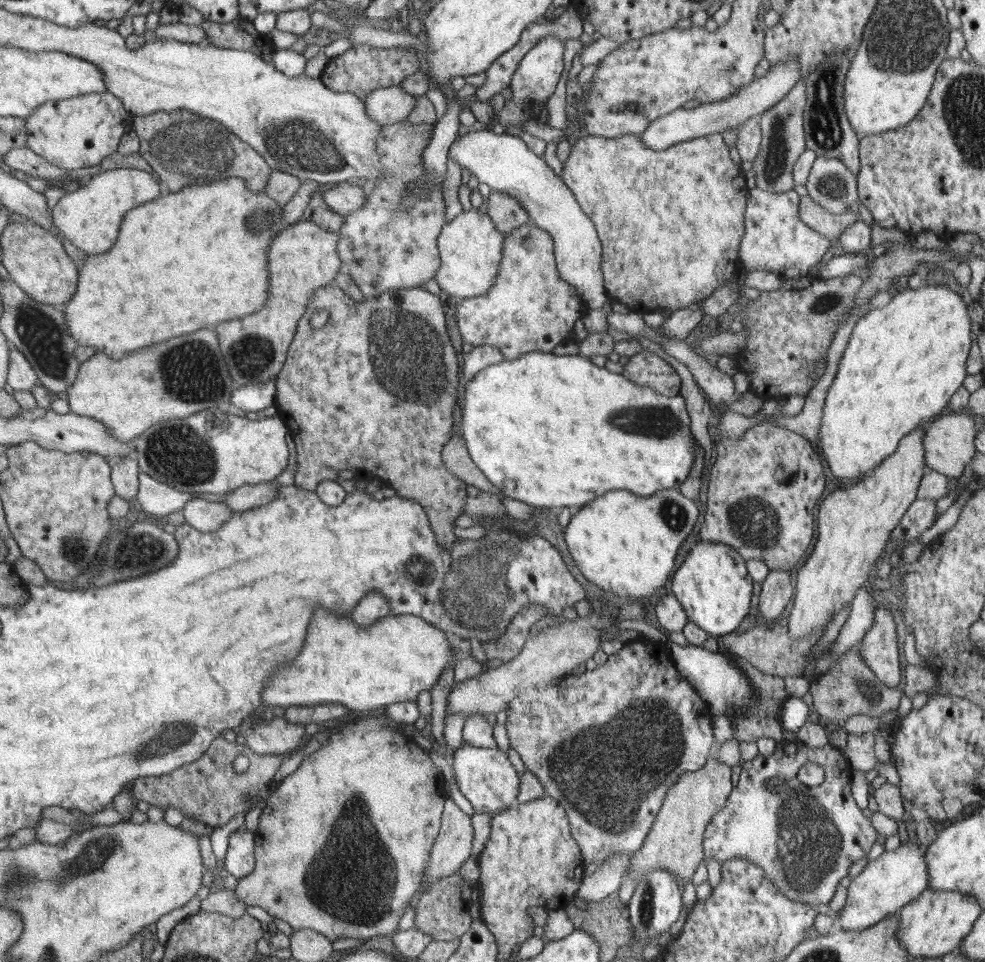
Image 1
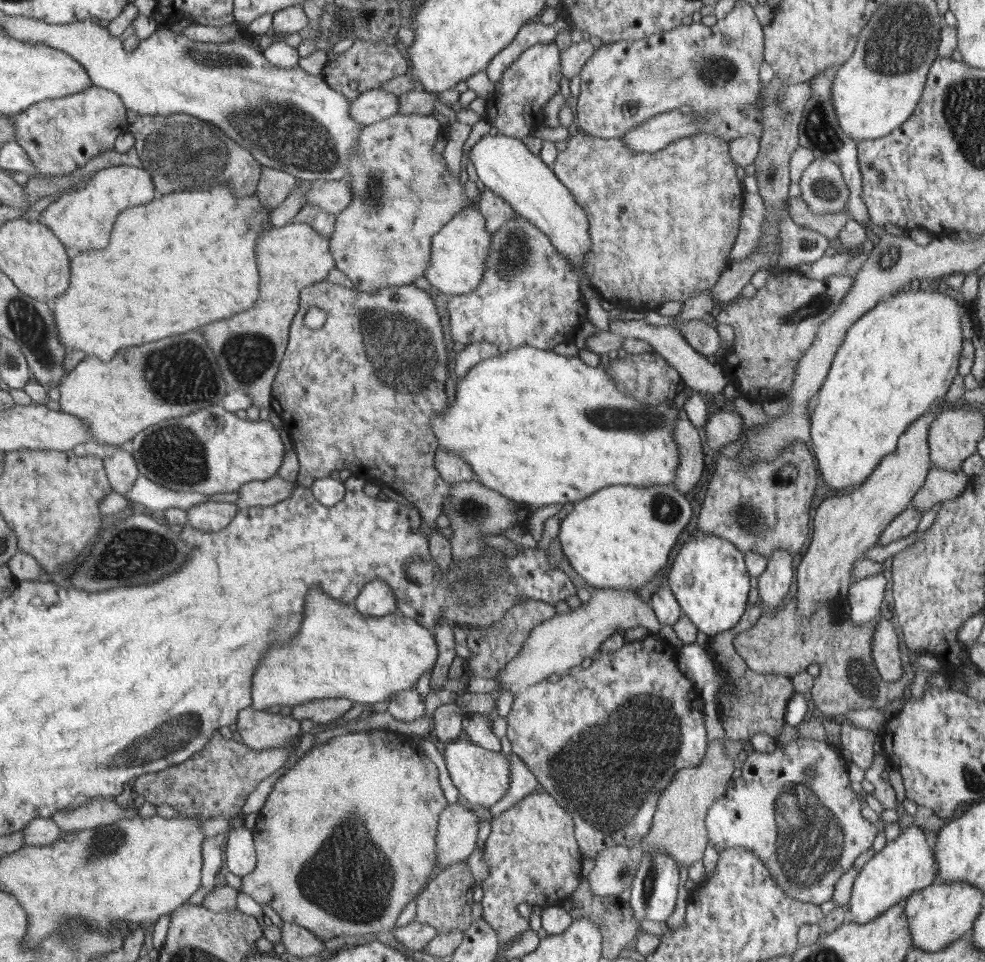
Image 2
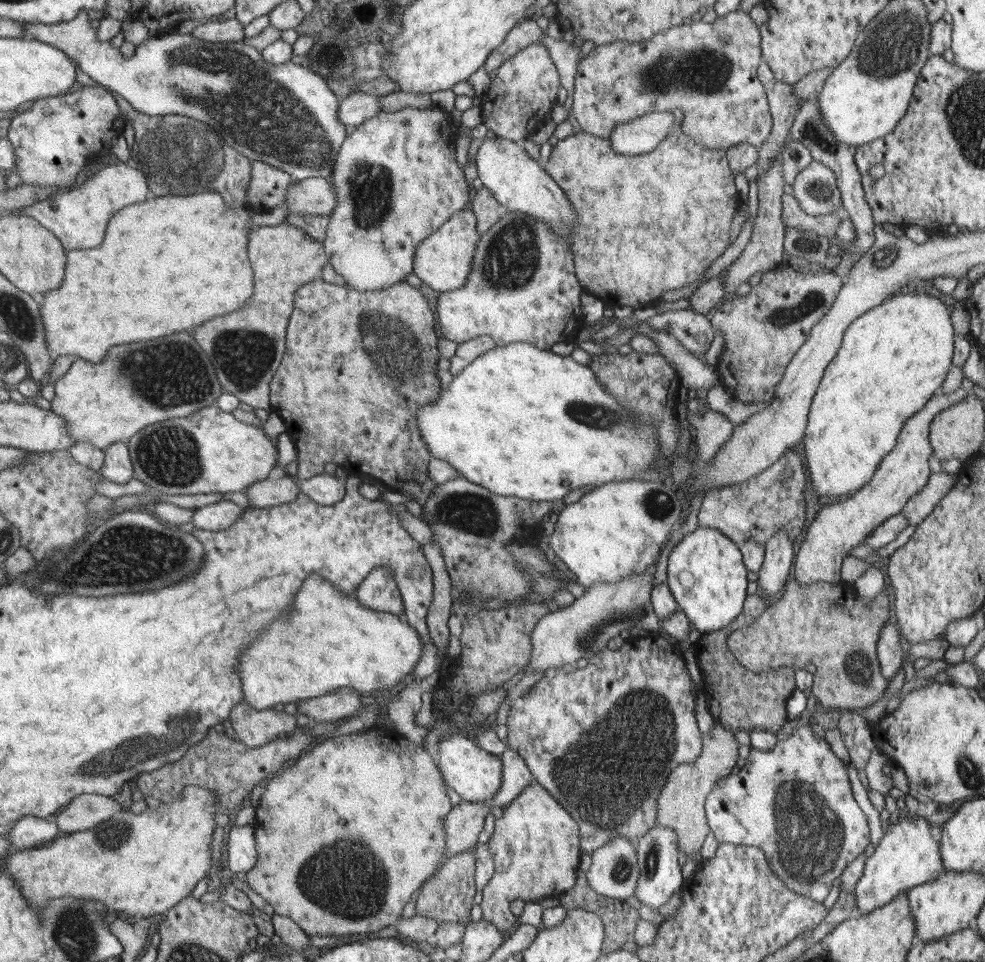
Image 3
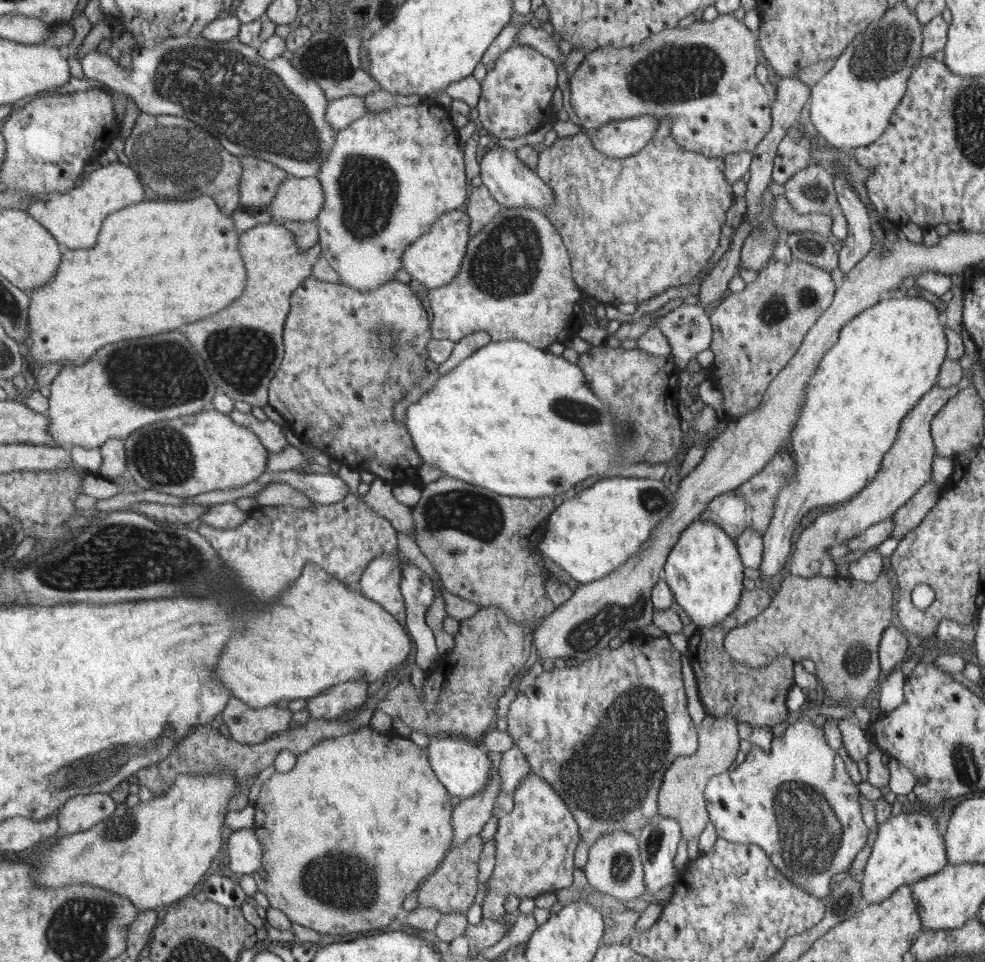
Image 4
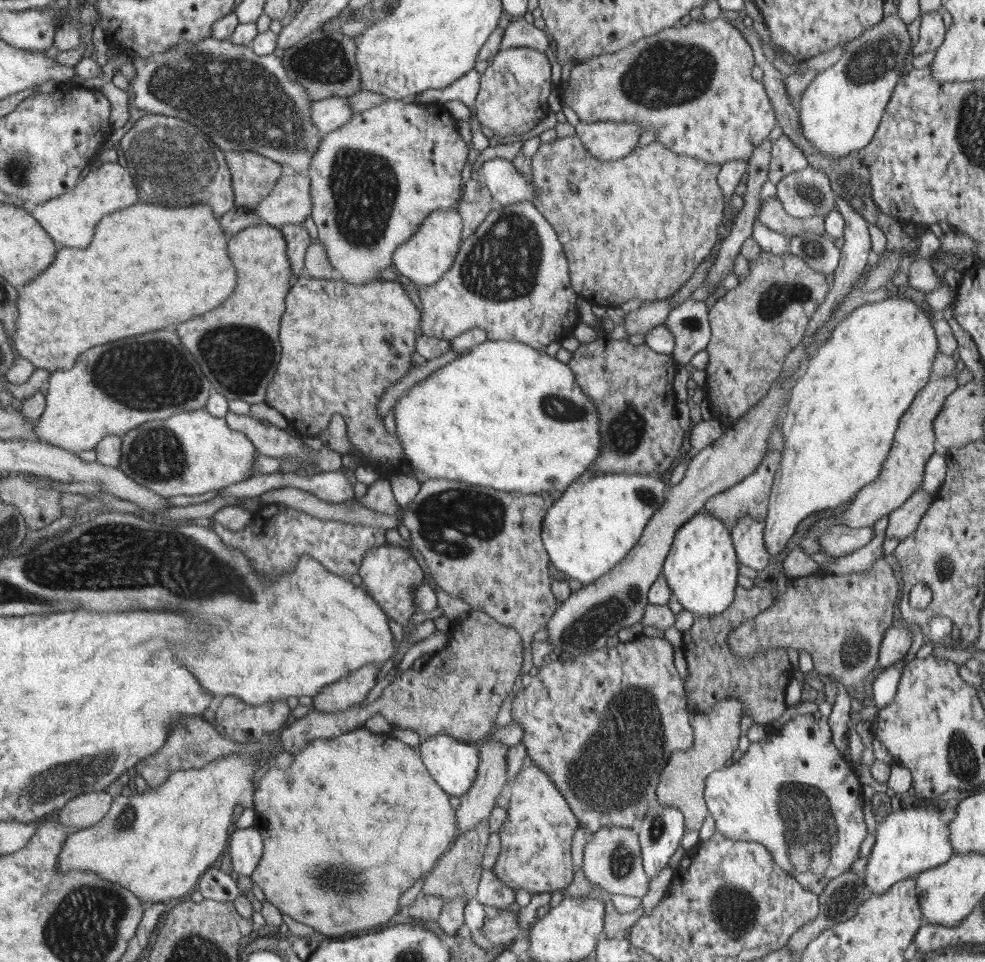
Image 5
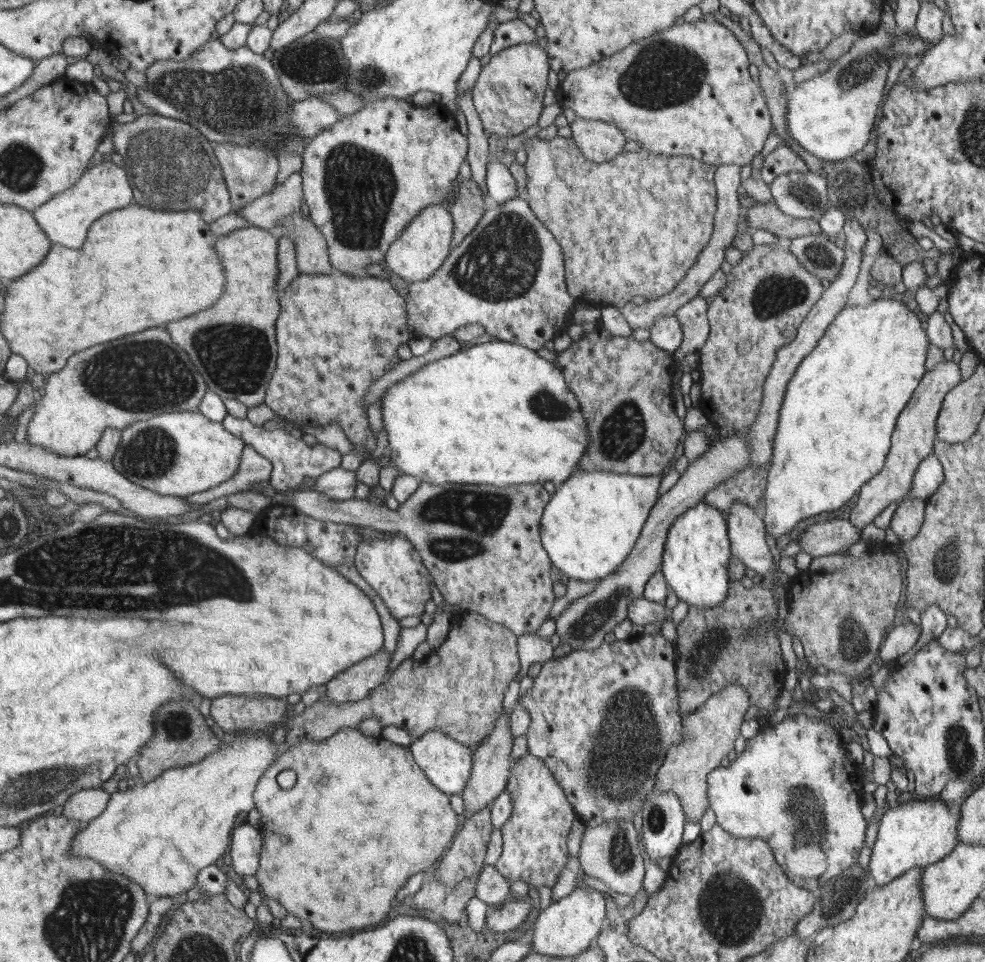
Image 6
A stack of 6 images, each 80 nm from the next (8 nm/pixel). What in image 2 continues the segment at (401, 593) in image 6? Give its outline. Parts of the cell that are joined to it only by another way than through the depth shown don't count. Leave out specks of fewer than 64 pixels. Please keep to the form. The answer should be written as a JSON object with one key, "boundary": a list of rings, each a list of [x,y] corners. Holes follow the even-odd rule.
{"boundary":[[[374,580],[362,588],[361,595],[352,602],[358,613],[368,616],[382,617],[398,613],[398,600],[394,590],[384,581]]]}

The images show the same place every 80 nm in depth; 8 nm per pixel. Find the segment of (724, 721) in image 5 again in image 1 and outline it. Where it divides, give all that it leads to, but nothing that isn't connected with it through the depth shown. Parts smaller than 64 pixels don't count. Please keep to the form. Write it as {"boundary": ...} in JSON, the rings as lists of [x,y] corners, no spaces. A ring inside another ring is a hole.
{"boundary":[[[710,753],[706,764],[696,772],[684,772],[668,789],[661,809],[656,815],[650,832],[646,835],[640,851],[631,854],[630,877],[640,881],[644,874],[656,870],[667,870],[682,882],[692,879],[700,862],[705,861],[703,853],[703,836],[713,816],[727,803],[731,793],[731,767],[714,760]]]}

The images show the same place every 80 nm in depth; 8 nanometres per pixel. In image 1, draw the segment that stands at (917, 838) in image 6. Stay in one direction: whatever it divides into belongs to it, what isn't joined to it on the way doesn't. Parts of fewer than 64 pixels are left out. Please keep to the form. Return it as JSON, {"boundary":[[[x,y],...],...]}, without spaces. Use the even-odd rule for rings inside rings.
{"boundary":[[[906,841],[896,850],[884,851],[878,859],[870,861],[866,868],[850,881],[844,908],[838,922],[844,930],[864,930],[902,907],[916,900],[927,889],[929,872],[925,854],[920,852],[916,841]]]}

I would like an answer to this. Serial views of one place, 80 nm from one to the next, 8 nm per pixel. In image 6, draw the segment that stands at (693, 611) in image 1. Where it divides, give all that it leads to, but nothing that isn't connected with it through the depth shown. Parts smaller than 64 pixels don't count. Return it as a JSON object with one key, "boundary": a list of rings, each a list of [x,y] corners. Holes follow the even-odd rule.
{"boundary":[[[703,500],[695,504],[694,508],[683,512],[683,515],[671,524],[660,569],[666,584],[672,588],[679,601],[690,607],[709,610],[718,607],[728,595],[728,584],[731,582],[728,567],[731,555],[727,518]]]}

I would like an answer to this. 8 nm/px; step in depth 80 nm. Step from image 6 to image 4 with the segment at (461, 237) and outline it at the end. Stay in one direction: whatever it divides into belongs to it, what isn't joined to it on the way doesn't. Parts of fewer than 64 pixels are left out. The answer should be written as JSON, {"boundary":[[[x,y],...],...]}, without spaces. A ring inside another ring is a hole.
{"boundary":[[[481,185],[474,187],[465,207],[471,220],[469,232],[476,235],[501,211],[502,206],[489,189]]]}

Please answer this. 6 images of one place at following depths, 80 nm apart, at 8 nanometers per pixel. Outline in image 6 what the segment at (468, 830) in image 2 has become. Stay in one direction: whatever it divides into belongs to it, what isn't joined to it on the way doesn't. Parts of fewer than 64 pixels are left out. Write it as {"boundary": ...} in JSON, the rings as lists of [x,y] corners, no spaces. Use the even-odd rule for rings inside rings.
{"boundary":[[[510,714],[498,717],[497,727],[494,732],[487,736],[481,745],[474,751],[473,775],[469,778],[469,784],[462,793],[464,800],[464,810],[468,816],[479,812],[493,802],[497,796],[501,795],[509,784],[509,775],[512,774],[512,750],[513,733],[510,722]]]}

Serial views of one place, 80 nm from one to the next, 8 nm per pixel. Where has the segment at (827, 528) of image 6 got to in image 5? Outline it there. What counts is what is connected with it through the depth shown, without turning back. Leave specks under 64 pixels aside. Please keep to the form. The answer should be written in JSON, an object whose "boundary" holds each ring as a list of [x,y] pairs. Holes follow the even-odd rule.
{"boundary":[[[837,524],[816,539],[824,548],[824,553],[842,557],[844,555],[853,556],[855,551],[869,545],[874,538],[874,526],[858,529]]]}

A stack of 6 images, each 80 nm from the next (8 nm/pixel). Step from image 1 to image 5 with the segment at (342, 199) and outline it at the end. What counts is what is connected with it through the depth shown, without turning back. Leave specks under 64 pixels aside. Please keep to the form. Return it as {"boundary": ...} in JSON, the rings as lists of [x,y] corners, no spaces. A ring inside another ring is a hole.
{"boundary":[[[306,174],[282,176],[272,192],[251,209],[261,222],[280,228],[285,224],[302,224],[311,216],[313,198]]]}

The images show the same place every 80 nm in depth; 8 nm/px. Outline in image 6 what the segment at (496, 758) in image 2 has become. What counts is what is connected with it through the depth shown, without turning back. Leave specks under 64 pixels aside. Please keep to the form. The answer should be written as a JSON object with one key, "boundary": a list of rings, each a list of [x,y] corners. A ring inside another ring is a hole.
{"boundary":[[[430,730],[423,734],[418,739],[412,739],[409,745],[413,753],[414,760],[424,769],[426,776],[442,792],[453,794],[460,794],[465,790],[464,786],[468,786],[470,770],[472,768],[472,750],[470,746],[462,746],[461,742],[456,742],[453,737],[449,737],[446,733],[440,731]]]}

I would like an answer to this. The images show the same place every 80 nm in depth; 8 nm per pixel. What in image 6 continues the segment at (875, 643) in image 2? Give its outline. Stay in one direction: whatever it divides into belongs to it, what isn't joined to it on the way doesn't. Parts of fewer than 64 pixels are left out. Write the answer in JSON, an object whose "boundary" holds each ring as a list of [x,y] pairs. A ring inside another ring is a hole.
{"boundary":[[[913,623],[895,626],[889,629],[882,641],[879,649],[880,658],[883,662],[889,660],[900,661],[912,653],[919,645],[918,640],[921,636],[918,627]]]}

